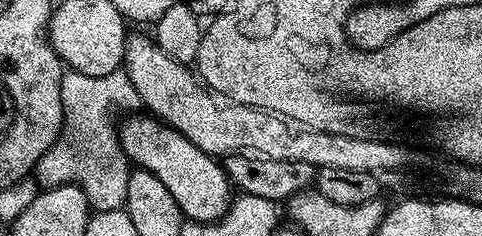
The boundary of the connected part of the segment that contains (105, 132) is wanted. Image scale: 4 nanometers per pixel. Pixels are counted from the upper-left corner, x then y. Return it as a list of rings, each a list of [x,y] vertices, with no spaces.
[[[126,69],[101,76],[64,71],[61,80],[62,130],[53,146],[35,164],[33,178],[40,189],[78,184],[96,212],[123,208],[128,198],[131,163],[113,124],[113,108],[136,111],[140,95]]]

